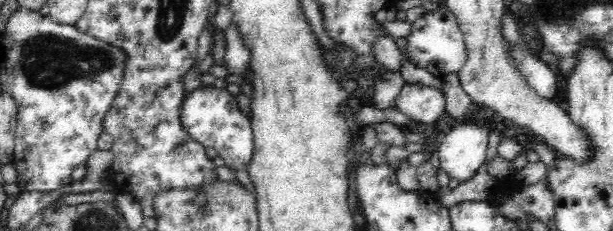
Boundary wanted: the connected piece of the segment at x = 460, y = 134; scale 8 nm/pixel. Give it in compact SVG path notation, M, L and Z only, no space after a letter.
M467 122L452 127L438 143L439 166L460 183L470 179L484 163L493 134L486 125Z

